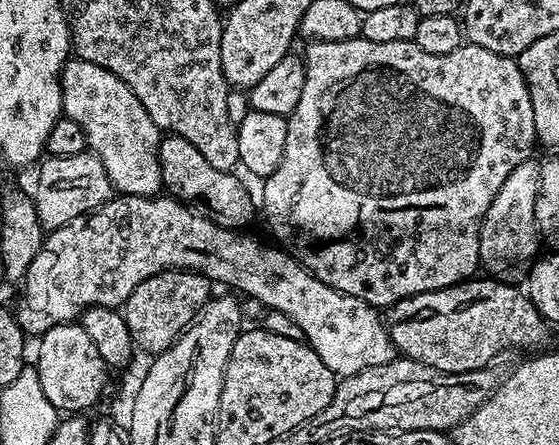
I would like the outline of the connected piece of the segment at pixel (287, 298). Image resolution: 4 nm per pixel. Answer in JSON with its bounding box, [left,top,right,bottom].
[16,194,396,377]

